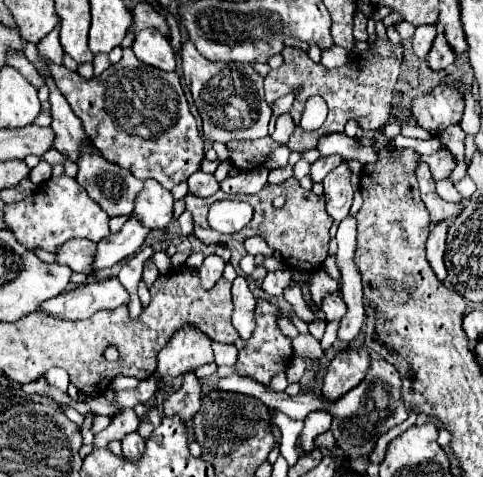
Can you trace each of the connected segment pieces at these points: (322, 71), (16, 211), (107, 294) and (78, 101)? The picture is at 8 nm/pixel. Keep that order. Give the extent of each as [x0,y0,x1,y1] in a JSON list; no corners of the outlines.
[[264,36,402,152],[4,174,110,252],[40,278,130,320],[48,48,206,190]]

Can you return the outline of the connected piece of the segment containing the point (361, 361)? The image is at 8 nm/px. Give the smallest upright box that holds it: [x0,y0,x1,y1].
[320,348,370,402]

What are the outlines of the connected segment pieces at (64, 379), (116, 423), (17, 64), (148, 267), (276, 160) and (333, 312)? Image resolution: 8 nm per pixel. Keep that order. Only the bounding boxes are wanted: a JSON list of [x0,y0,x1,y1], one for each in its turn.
[[44,368,68,392],[94,408,138,448],[8,52,44,88],[142,260,158,288],[264,146,290,170],[322,292,346,320]]

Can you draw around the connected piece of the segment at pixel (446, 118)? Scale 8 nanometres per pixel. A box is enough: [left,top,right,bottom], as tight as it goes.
[410,84,464,136]

